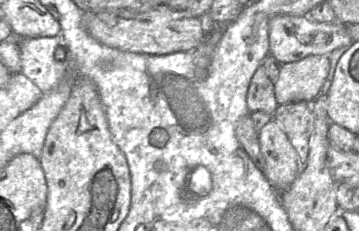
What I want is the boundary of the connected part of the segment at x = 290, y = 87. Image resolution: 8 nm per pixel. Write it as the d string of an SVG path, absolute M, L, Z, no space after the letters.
M310 55L297 62L282 64L278 80L274 83L277 104L280 106L301 101L314 101L327 79L330 66L328 55Z

